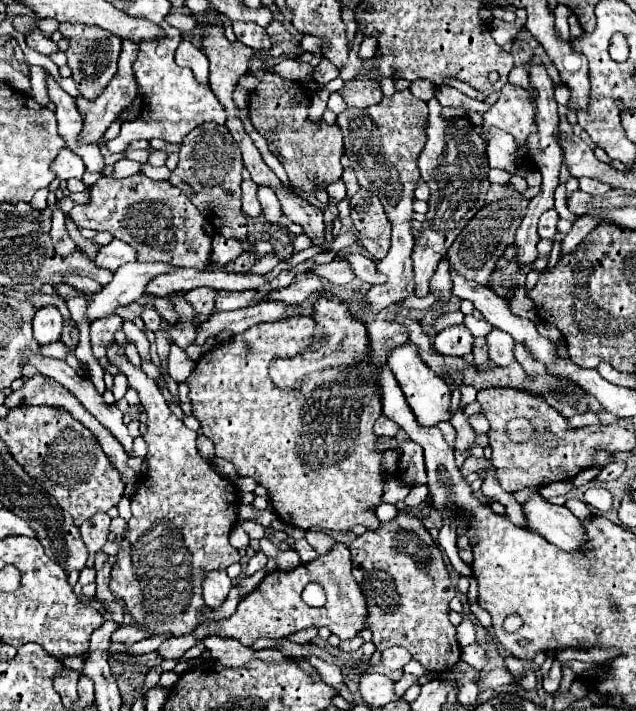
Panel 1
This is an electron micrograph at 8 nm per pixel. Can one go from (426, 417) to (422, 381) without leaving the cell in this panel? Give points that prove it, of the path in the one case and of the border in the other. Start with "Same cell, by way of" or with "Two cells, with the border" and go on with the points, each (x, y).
Same cell, by way of (427, 399)

